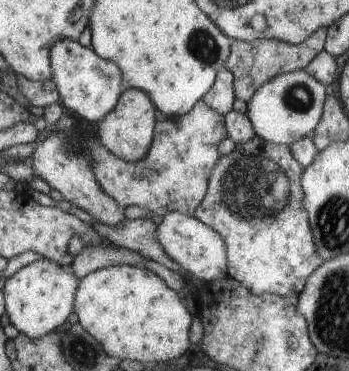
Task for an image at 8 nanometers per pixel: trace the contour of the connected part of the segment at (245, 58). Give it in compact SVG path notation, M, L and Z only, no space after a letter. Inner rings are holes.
M318 28L299 44L292 45L275 39L255 39L250 41L232 39L231 54L228 56L224 69L229 69L235 77L236 98L247 102L260 90L262 84L275 78L281 73L288 73L304 69L319 55L325 44L327 28Z

